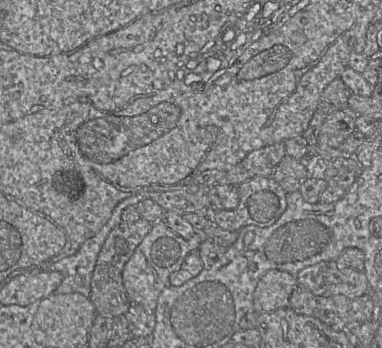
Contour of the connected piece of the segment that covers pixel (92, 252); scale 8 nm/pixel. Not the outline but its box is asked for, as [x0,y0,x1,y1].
[48,194,145,298]

